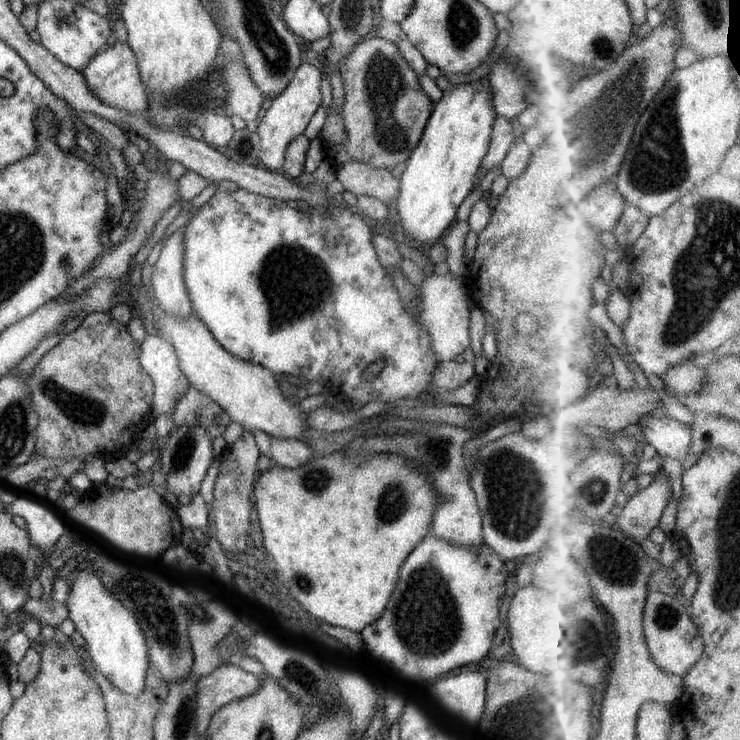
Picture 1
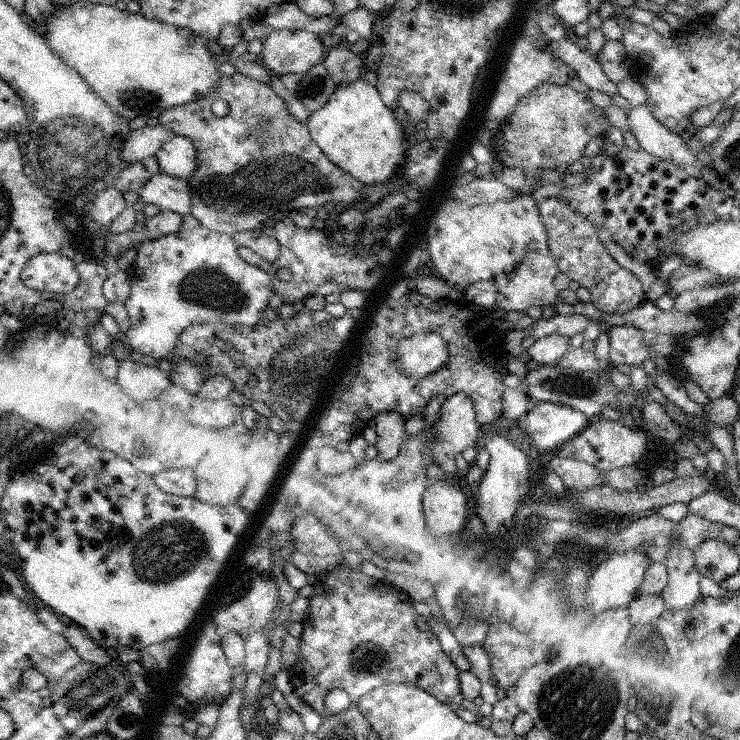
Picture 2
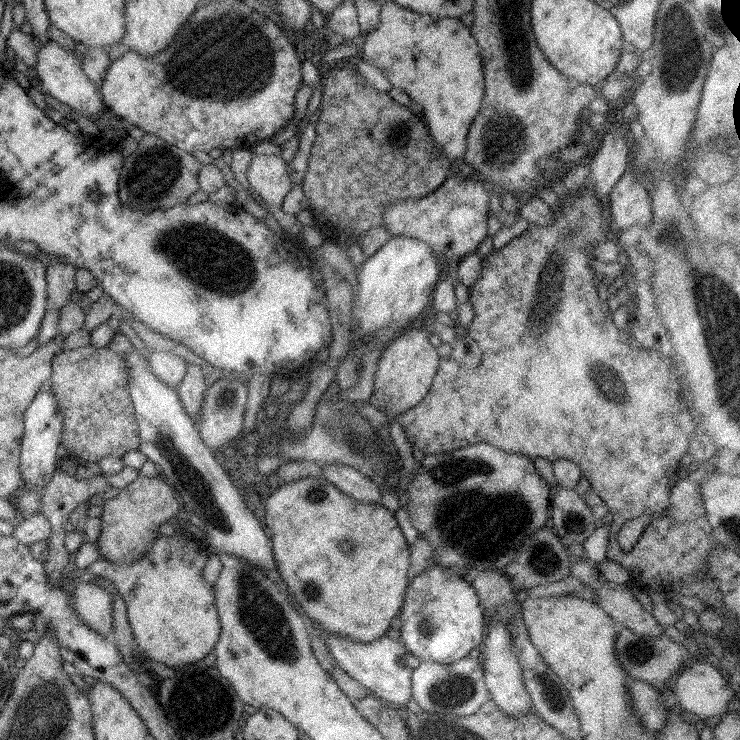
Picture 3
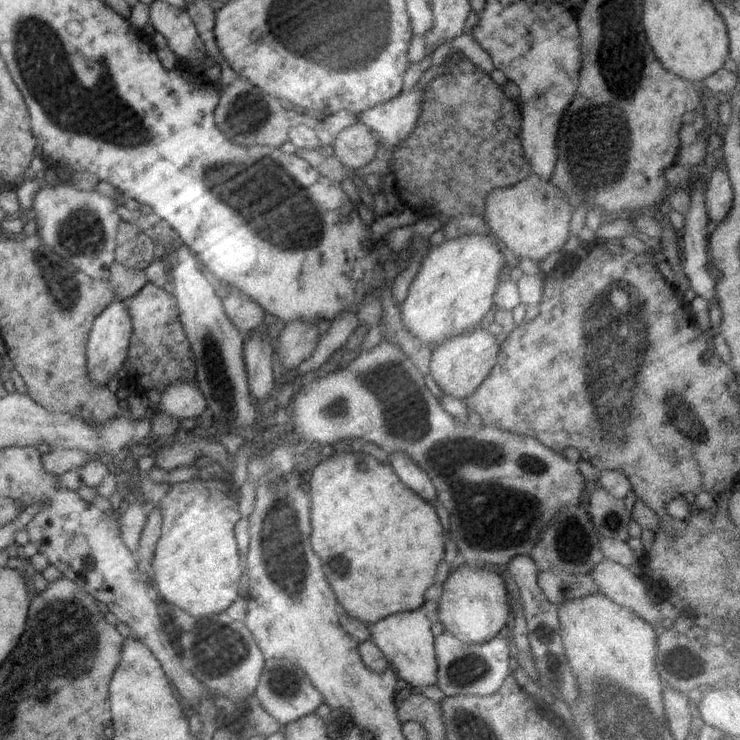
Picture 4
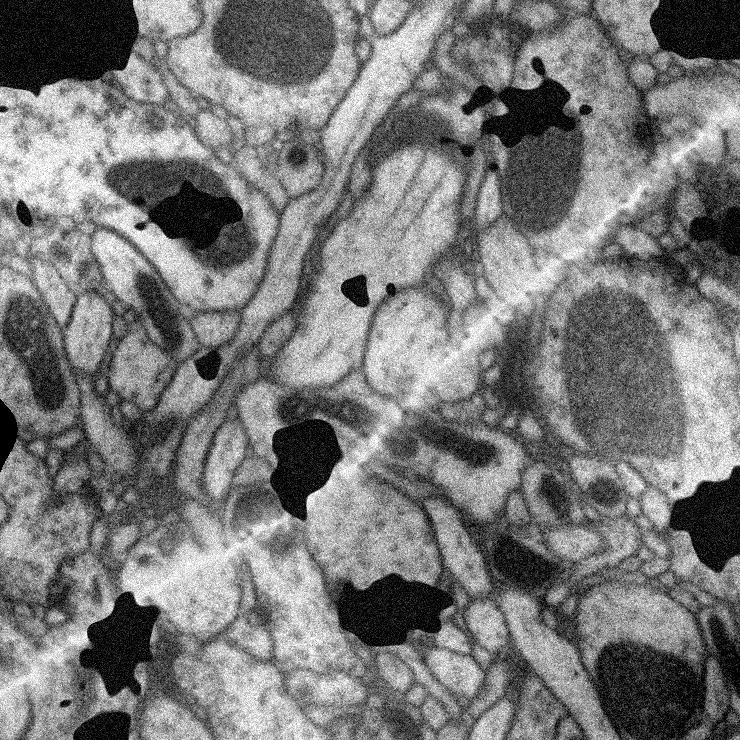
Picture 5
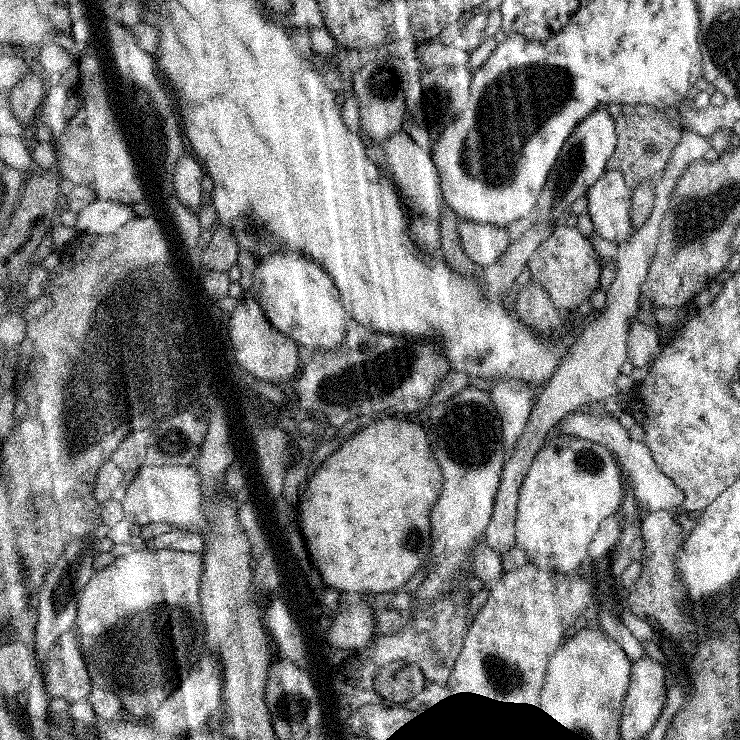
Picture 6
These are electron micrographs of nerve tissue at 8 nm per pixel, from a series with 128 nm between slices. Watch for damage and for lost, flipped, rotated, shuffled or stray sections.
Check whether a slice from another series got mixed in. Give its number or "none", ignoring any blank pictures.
2

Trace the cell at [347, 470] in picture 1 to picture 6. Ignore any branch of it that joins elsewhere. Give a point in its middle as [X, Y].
[366, 509]

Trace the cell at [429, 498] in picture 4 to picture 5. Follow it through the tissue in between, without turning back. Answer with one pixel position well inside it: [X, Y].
[467, 565]

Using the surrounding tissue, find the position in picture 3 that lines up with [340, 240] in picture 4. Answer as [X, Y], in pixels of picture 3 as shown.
[265, 280]

